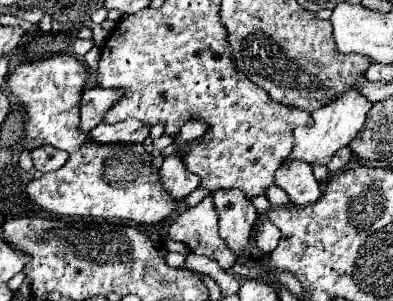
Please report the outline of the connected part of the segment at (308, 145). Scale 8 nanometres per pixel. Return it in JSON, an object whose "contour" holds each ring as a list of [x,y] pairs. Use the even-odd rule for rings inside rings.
{"contour":[[[348,89],[336,101],[330,101],[328,105],[322,105],[320,109],[316,109],[312,113],[312,117],[314,117],[314,125],[312,127],[298,127],[294,131],[296,143],[294,143],[292,155],[284,163],[290,163],[294,159],[302,159],[302,161],[308,161],[308,163],[318,161],[320,165],[326,165],[330,161],[330,157],[338,149],[346,147],[358,135],[358,131],[362,129],[366,113],[370,111],[370,107],[372,107],[372,103],[358,89]]]}

